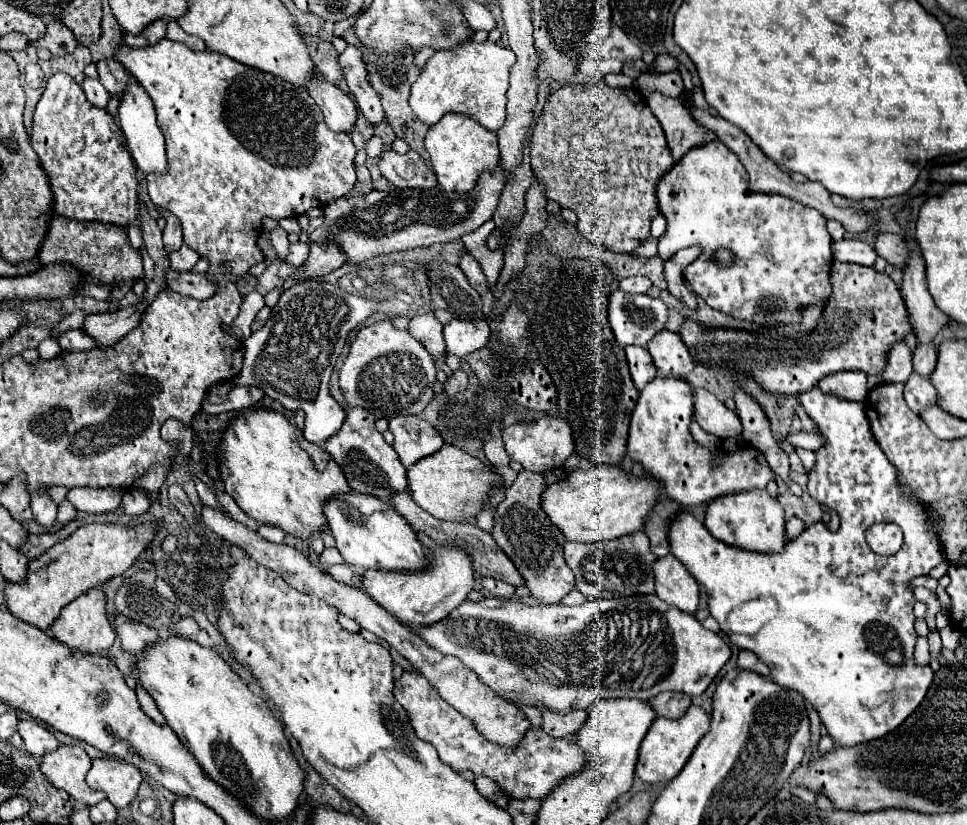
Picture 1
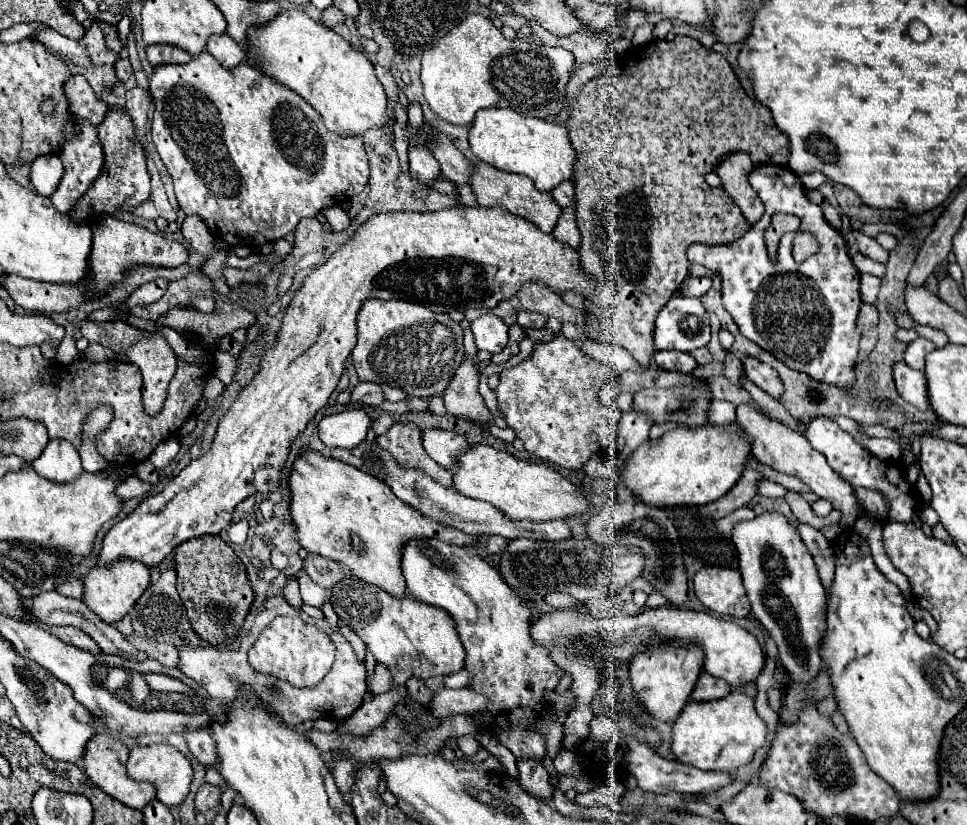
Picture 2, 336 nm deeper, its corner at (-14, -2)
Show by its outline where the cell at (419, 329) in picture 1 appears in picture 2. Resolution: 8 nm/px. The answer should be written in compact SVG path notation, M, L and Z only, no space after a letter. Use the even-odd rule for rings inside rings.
M470 358L460 364L452 382L448 384L444 392L444 406L458 418L470 418L482 424L492 422L492 414L478 392L478 370Z

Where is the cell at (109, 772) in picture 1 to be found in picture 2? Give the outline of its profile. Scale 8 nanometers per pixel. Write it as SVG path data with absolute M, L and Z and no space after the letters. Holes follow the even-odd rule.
M150 744L150 746L136 746L130 750L130 758L126 762L128 776L136 782L148 782L156 786L156 800L166 806L178 806L190 792L192 780L192 766L182 752L178 752L170 744Z

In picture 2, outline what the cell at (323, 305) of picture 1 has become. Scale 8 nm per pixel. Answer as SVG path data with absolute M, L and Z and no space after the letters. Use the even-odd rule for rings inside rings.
M352 410L352 414L326 416L318 424L320 440L330 448L354 448L366 438L370 418L364 410Z

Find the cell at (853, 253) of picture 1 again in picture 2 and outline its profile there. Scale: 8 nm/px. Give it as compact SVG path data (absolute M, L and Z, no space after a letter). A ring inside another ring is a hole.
M856 232L856 244L858 244L858 250L868 256L868 258L874 258L878 262L888 262L888 252L870 236L862 234L862 232Z

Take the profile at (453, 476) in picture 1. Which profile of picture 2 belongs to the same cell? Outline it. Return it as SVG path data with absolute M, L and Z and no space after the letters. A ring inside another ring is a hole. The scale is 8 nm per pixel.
M484 444L470 446L456 456L456 464L452 468L452 484L460 494L492 504L512 520L542 522L568 518L588 510L588 500L582 496L582 492L550 466L524 462L510 456L508 452Z

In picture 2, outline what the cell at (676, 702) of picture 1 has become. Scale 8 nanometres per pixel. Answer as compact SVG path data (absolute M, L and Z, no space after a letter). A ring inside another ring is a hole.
M702 672L700 678L698 678L698 682L696 682L696 686L694 686L692 700L696 700L696 702L718 700L718 698L724 698L728 692L730 692L728 684L726 684L726 692L724 692L724 682L722 680L716 680L710 674Z

